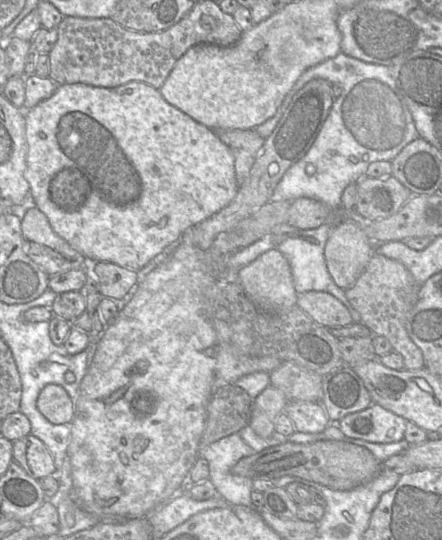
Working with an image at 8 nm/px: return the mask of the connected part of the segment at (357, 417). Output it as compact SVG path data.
M372 403L362 411L346 415L336 425L350 438L371 443L394 443L404 438L406 422L401 416Z

